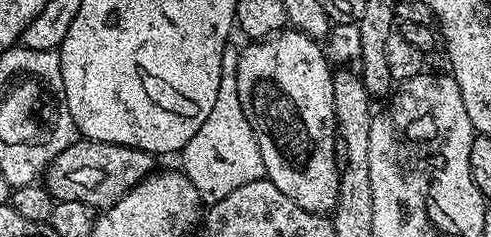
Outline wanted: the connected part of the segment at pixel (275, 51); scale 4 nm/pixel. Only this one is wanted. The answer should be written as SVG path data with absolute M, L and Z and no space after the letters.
M282 30L276 36L246 45L240 49L237 59L237 93L243 114L247 114L247 122L251 122L259 142L266 173L271 174L273 184L279 186L287 198L303 206L303 210L332 213L337 206L341 174L339 152L333 149L333 143L336 145L339 140L333 105L334 69L326 49L307 33L296 30Z

